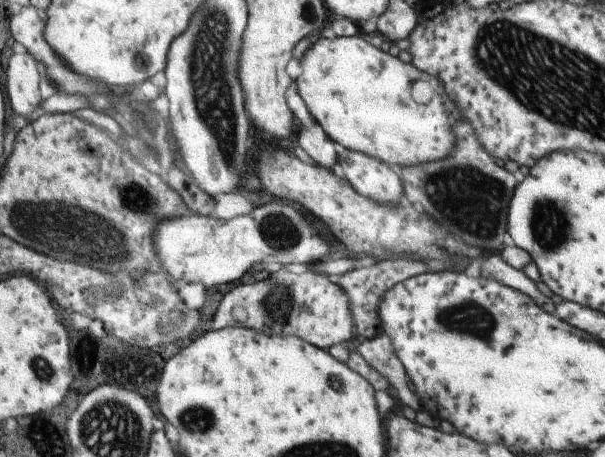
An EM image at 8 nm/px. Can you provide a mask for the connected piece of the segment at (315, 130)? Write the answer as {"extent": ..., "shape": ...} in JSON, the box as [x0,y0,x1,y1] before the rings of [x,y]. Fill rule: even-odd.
{"extent":[297,122,340,169],"shape":[[[315,122],[310,127],[301,127],[301,135],[297,136],[299,143],[321,167],[333,169],[340,159],[337,149],[339,144],[327,135],[321,125]]]}

